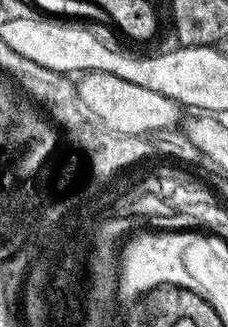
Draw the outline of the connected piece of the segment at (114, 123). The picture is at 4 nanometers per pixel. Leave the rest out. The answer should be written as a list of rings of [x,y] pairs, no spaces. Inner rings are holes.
[[[83,72],[77,78],[80,89],[80,103],[87,114],[90,113],[101,124],[112,129],[130,129],[130,133],[138,133],[141,138],[153,135],[162,129],[173,129],[179,124],[180,106],[167,95],[157,91],[148,91],[139,84],[128,83],[125,79],[118,79],[114,75]]]

